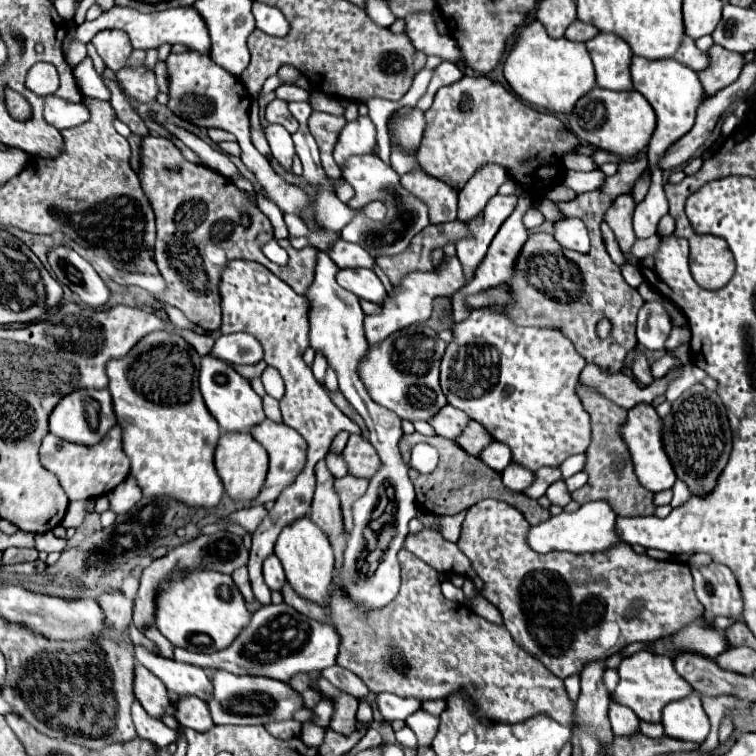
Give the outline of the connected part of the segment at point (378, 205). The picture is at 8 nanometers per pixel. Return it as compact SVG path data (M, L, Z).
M371 201L369 205L365 205L365 209L361 211L365 217L373 219L373 221L383 221L385 215L387 215L387 209L385 209L385 203L381 201Z

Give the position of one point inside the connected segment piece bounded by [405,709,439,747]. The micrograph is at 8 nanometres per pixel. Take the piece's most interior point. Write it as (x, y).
(424, 726)

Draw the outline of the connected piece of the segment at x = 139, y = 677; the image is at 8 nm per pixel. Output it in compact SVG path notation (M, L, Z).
M143 665L135 667L135 697L155 719L163 719L169 711L169 697L163 681L159 681Z

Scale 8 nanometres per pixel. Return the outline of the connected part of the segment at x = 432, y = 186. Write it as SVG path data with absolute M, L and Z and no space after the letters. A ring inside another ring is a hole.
M421 171L401 177L402 186L413 193L429 209L429 223L445 223L457 219L457 195L439 179L433 179Z

